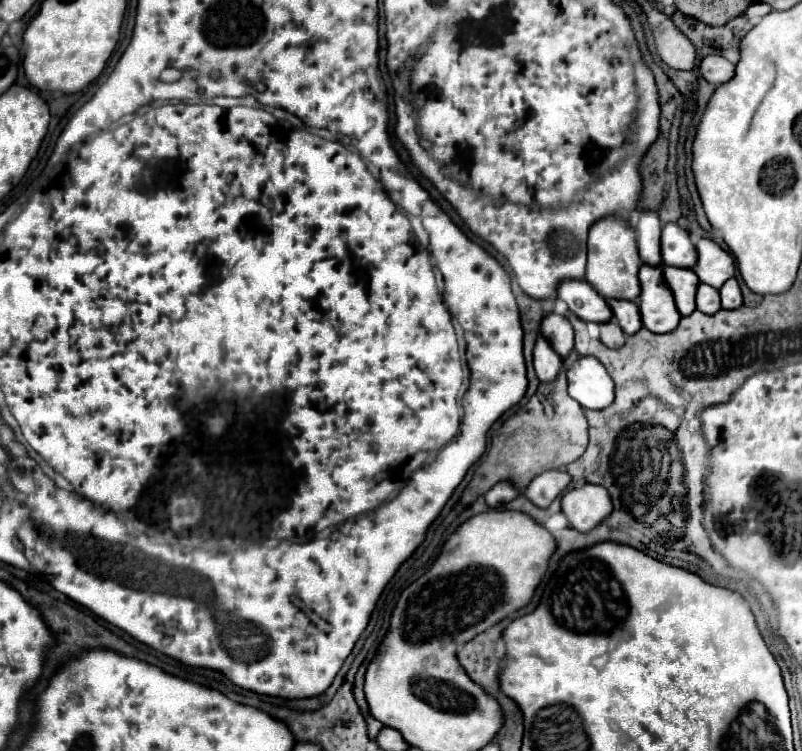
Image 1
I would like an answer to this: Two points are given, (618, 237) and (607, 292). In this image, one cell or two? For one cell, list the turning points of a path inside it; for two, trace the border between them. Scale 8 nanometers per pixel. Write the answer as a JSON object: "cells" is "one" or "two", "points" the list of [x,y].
{"cells":"one","points":[[603,262]]}

